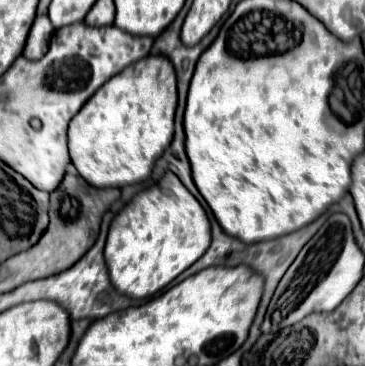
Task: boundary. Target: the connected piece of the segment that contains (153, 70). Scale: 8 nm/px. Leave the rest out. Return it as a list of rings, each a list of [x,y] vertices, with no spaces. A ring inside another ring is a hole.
[[[147,56],[113,76],[69,122],[69,154],[79,176],[93,188],[125,188],[145,182],[173,140],[177,84],[171,62]]]

